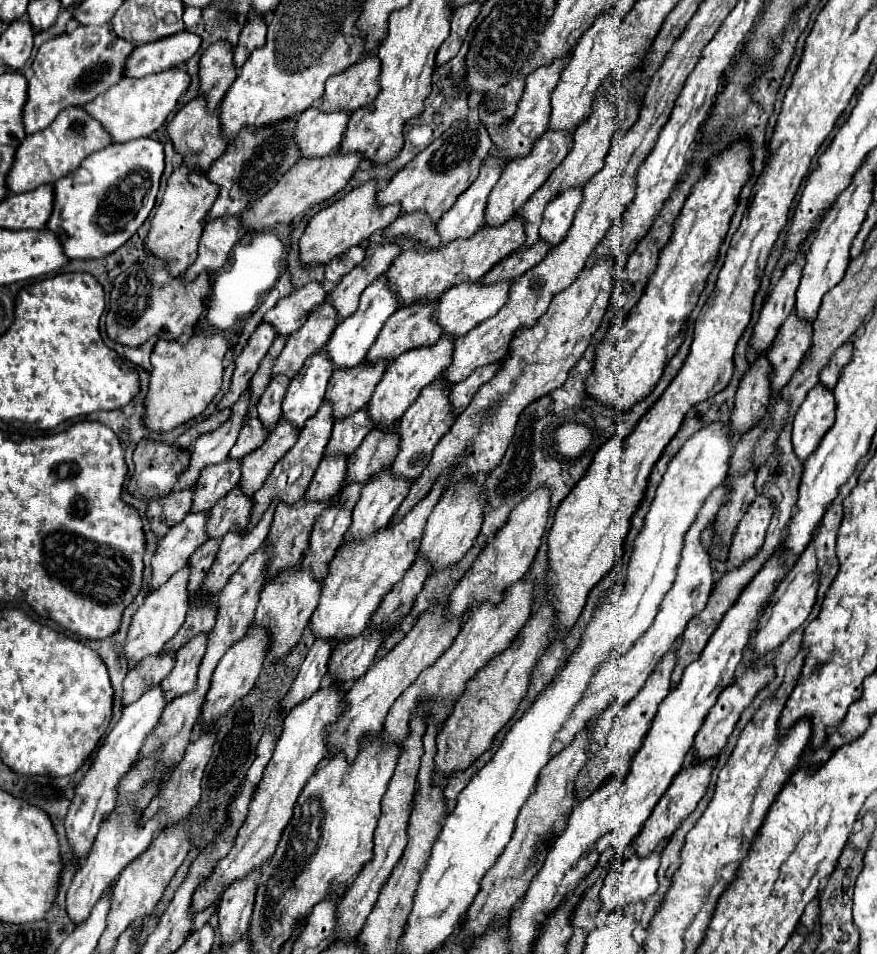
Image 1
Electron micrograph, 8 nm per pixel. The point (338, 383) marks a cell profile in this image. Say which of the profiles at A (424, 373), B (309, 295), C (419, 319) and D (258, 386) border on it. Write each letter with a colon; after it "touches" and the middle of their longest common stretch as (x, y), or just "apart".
A: touches (376, 385)
B: apart
C: touches (375, 363)
D: apart

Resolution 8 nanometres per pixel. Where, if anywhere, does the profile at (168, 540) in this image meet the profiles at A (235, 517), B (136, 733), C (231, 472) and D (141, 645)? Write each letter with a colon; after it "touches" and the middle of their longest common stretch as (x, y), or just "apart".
A: touches (206, 524)
B: apart
C: touches (199, 511)
D: touches (169, 577)

